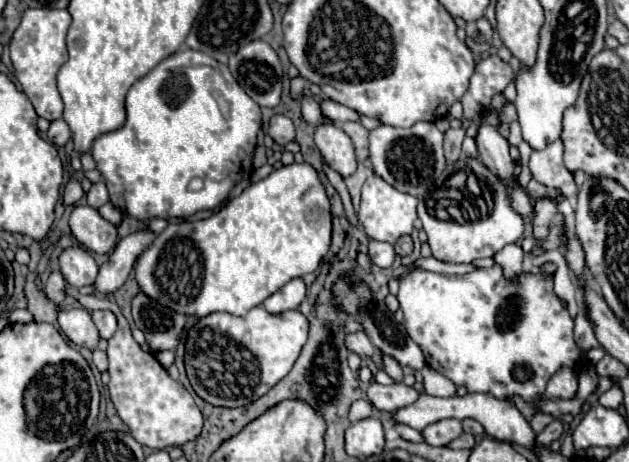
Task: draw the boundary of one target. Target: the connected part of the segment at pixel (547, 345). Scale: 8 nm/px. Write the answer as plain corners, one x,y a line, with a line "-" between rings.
498,265
478,269
468,275
438,275
414,269
400,283
400,309
408,335
420,345
426,365
446,375
456,385
466,385
468,393
490,393
498,399
520,395
524,401
536,401
546,387
546,381
562,367
580,367
584,353
572,337
574,321
568,309
552,291
552,281
542,275
520,275
516,281
506,281

